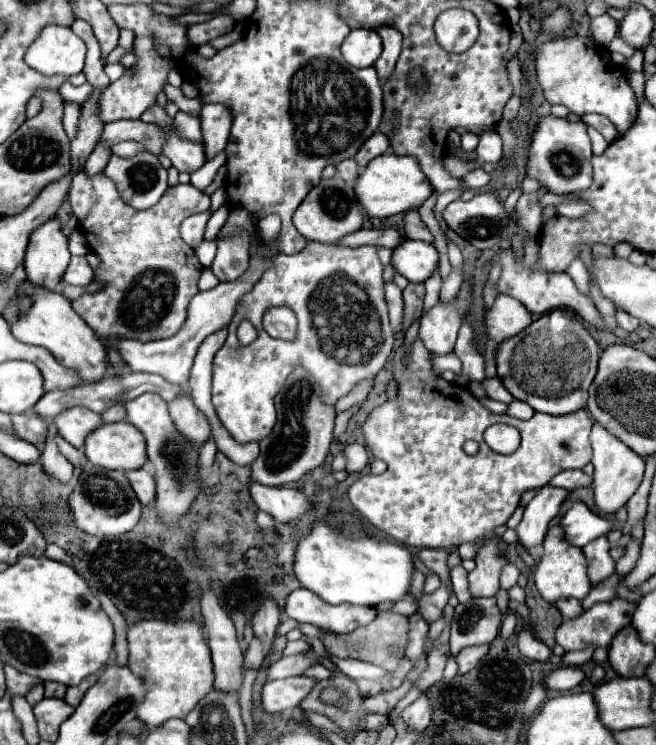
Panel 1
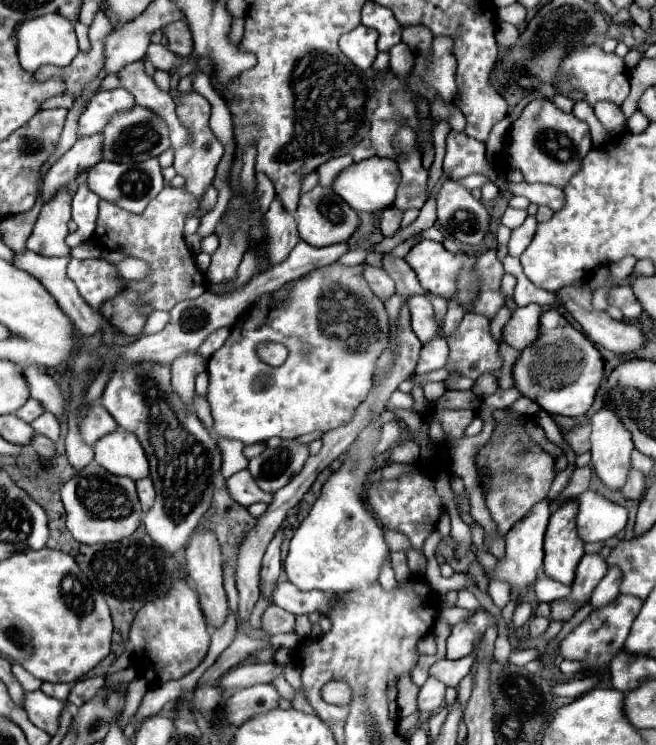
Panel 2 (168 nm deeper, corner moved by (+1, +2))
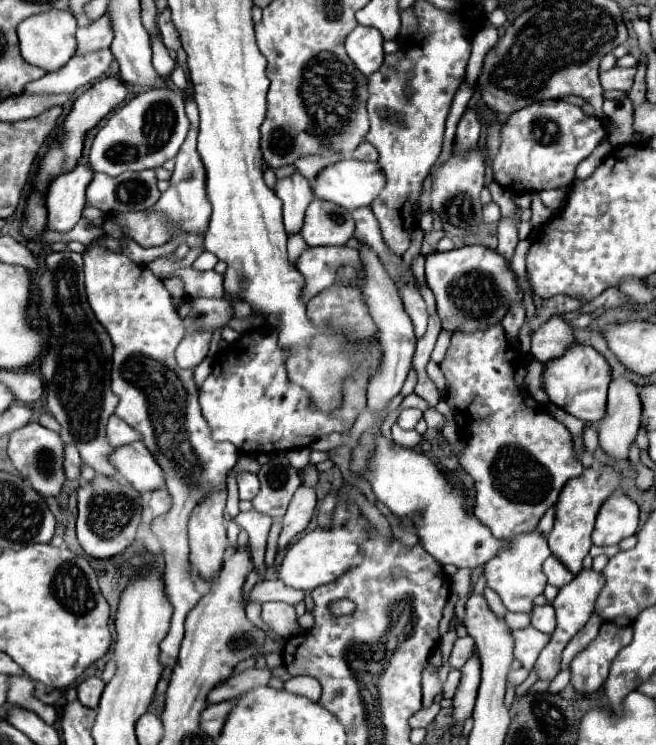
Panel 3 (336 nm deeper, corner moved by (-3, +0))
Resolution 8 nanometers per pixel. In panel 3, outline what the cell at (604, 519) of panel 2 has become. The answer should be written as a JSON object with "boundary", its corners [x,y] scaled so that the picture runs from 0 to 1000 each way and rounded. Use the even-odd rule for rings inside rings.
{"boundary":[[[936,660],[912,685],[902,730],[927,733],[942,730],[948,722],[970,717],[973,679],[948,660]]]}

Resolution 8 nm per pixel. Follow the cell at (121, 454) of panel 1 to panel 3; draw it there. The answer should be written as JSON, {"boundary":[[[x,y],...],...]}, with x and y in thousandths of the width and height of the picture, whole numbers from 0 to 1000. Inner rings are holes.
{"boundary":[[[213,591],[177,601],[168,609],[168,623],[180,631],[183,642],[201,650],[210,660],[250,655],[250,636]]]}

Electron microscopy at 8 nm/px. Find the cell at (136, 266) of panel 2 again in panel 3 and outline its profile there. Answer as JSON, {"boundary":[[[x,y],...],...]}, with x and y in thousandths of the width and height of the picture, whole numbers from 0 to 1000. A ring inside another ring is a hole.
{"boundary":[[[293,357],[265,362],[259,373],[274,373],[284,381],[284,392],[293,395],[293,400],[311,397],[311,400],[338,400],[341,397],[341,373],[329,368],[326,362],[317,365],[302,365]]]}

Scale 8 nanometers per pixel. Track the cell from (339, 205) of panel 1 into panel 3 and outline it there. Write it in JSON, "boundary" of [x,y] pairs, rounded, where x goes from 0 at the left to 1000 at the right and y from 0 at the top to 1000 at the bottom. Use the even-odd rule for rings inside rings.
{"boundary":[[[479,266],[457,314],[470,330],[524,330],[540,314],[540,295],[521,277]]]}

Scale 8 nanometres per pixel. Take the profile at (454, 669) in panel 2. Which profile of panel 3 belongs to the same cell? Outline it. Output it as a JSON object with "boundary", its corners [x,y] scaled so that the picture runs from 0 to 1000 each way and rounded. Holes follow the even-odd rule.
{"boundary":[[[652,894],[643,905],[643,929],[646,929],[646,948],[655,948],[662,942],[662,934],[668,932],[668,926],[674,923],[674,915],[668,913],[668,899],[659,899],[659,894]]]}

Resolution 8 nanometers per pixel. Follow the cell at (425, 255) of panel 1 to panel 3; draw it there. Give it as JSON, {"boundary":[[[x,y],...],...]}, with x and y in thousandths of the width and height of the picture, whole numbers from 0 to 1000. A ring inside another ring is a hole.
{"boundary":[[[707,330],[686,338],[659,338],[649,344],[649,379],[665,397],[674,440],[683,446],[732,443],[759,435],[774,411],[796,400],[777,357],[768,357],[762,341],[741,330]]]}

